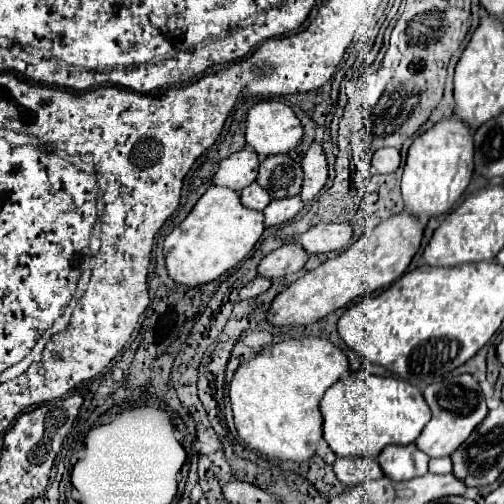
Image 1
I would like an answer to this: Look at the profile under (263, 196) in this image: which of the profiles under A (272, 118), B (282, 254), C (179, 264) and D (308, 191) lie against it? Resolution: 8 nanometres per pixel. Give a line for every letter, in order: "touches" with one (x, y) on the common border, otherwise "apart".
A: apart
B: apart
C: touches (245, 205)
D: apart

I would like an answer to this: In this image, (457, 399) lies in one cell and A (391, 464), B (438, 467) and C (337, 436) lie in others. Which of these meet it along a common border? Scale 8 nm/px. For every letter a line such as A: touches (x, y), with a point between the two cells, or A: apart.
A: touches (422, 450)
B: touches (439, 457)
C: touches (430, 413)

